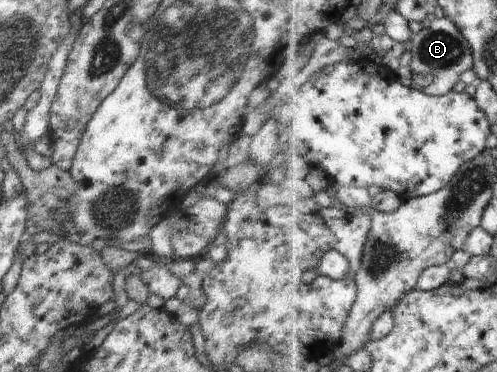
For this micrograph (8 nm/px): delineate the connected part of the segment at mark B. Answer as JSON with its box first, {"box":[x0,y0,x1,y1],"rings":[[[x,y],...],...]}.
{"box":[412,16,475,96],"rings":[[[447,16],[425,25],[419,33],[414,34],[412,41],[412,86],[428,94],[444,96],[451,93],[460,82],[462,74],[474,68],[475,58],[471,42],[461,32],[460,27]]]}

